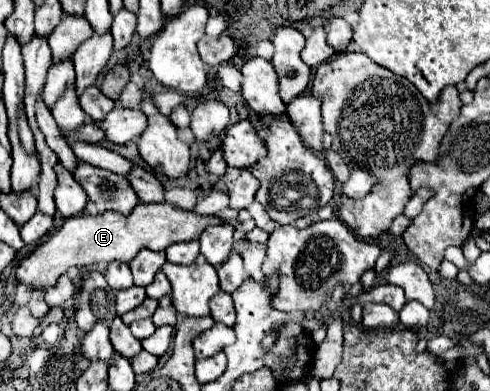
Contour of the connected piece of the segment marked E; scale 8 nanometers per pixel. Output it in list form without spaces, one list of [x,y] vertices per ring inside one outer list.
[[[139,202],[127,216],[117,212],[105,212],[97,216],[79,214],[67,218],[61,230],[57,230],[49,240],[39,244],[17,268],[17,282],[31,288],[49,288],[53,282],[67,272],[67,268],[109,264],[113,260],[131,262],[141,248],[165,250],[175,242],[197,240],[201,232],[211,224],[223,224],[223,218],[201,216],[193,210],[181,210],[171,204],[143,204]]]

